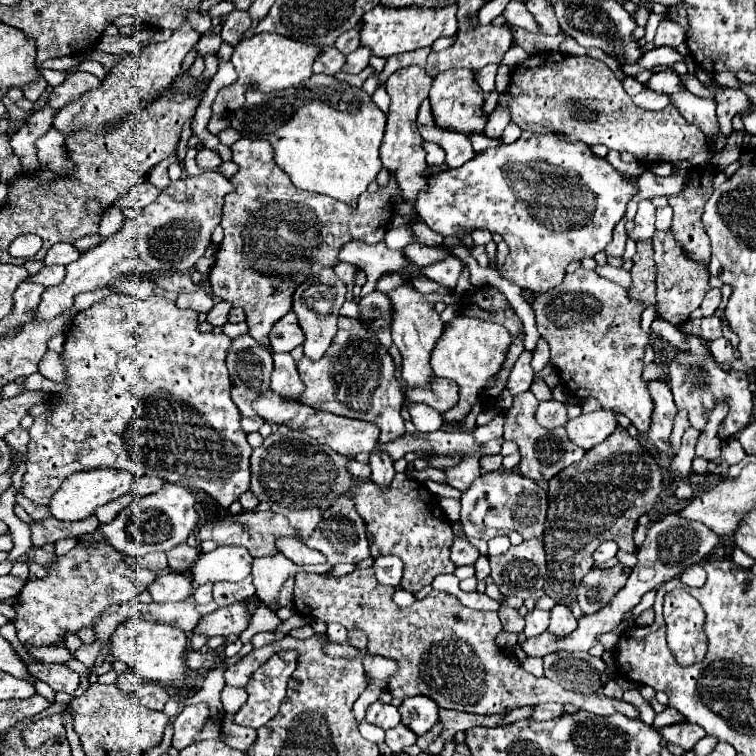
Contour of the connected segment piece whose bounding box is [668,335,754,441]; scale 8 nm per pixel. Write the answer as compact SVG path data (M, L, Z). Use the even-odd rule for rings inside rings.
M686 335L688 351L678 351L676 359L670 363L670 389L674 393L674 403L678 411L686 411L690 425L698 431L704 431L708 423L708 415L716 403L728 405L728 415L724 423L720 423L720 439L726 441L734 435L738 435L752 419L754 413L754 397L748 389L748 377L742 371L724 371L722 365L714 359L710 353L708 343L700 343L700 339L694 339L694 335Z

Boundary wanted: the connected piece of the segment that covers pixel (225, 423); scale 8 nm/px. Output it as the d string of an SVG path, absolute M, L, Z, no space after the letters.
M110 295L104 301L94 303L90 309L76 313L72 329L66 333L66 343L64 351L60 353L62 365L64 365L64 383L66 389L60 393L52 393L46 399L48 409L34 417L32 427L28 429L30 433L30 443L28 443L28 463L26 463L26 473L22 477L22 495L30 499L36 505L48 505L52 495L60 489L64 479L72 473L78 471L88 471L88 469L126 469L130 471L136 479L144 475L154 475L160 477L168 483L180 483L182 487L188 489L202 489L210 497L214 497L222 507L230 507L232 501L236 501L244 491L248 491L250 485L250 455L252 447L246 441L246 431L240 427L240 411L234 405L230 397L232 381L228 375L226 367L226 355L228 347L232 347L232 339L224 333L202 333L198 329L198 313L192 309L178 309L174 301L158 295L150 295L148 299L136 299L132 295Z

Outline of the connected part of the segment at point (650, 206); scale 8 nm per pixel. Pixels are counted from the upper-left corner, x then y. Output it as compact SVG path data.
M650 199L640 201L638 205L638 213L634 219L634 229L630 231L630 237L634 241L642 241L642 239L650 239L654 235L654 221L656 221L656 207Z

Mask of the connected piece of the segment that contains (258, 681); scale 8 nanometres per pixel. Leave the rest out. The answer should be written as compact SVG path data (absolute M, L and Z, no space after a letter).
M280 651L276 655L272 655L260 669L256 669L246 685L248 691L248 701L236 711L234 719L238 725L248 725L252 729L260 729L262 725L266 725L280 709L280 703L284 699L286 693L286 683L292 675L292 671L296 669L296 661L298 661L298 651Z

